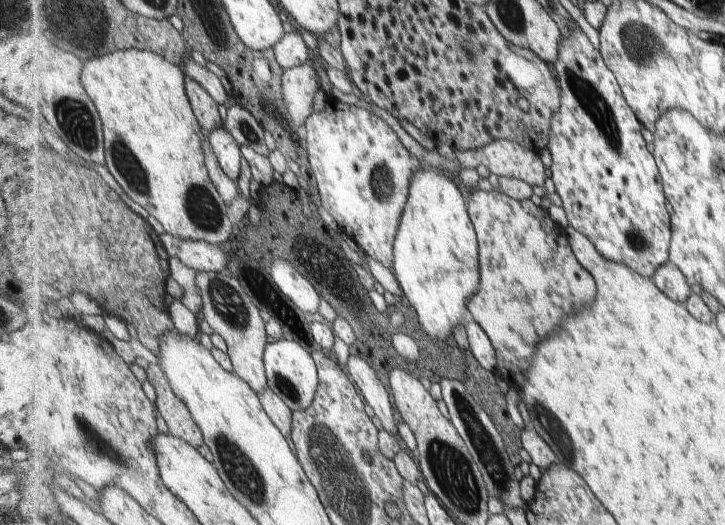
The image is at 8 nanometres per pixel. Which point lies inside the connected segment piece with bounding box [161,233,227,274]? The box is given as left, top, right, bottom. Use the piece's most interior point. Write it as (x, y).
(202, 256)

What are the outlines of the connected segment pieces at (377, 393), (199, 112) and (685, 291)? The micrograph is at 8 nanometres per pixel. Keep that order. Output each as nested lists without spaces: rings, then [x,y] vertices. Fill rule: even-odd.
[[[353,356],[347,360],[348,374],[360,389],[366,403],[373,409],[376,418],[382,423],[383,429],[390,435],[398,432],[398,424],[395,422],[395,412],[393,404],[389,398],[389,392],[381,378],[377,376],[376,370],[373,370],[363,358]]]
[[[187,77],[186,92],[191,107],[194,108],[195,117],[205,131],[212,133],[224,124],[221,121],[221,114],[219,114],[219,104],[203,86],[200,86],[194,79]]]
[[[671,262],[661,266],[652,280],[665,295],[681,303],[686,303],[694,293],[686,275]]]

